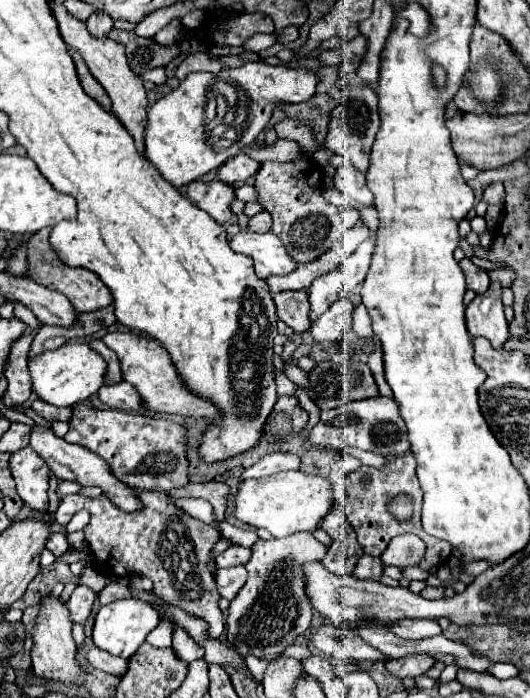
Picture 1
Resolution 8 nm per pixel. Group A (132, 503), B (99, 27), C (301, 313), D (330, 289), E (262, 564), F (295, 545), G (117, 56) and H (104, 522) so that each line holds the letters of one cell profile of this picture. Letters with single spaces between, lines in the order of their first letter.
A
B
C
D
E F
G
H

